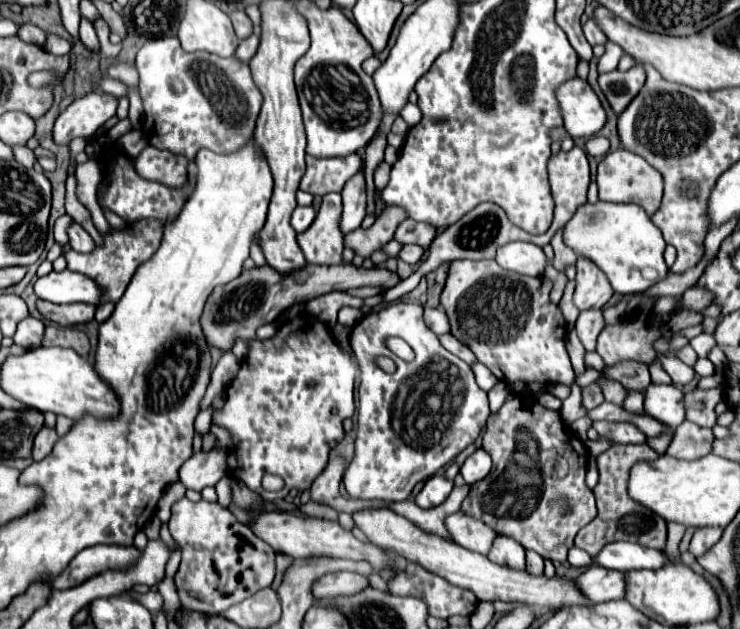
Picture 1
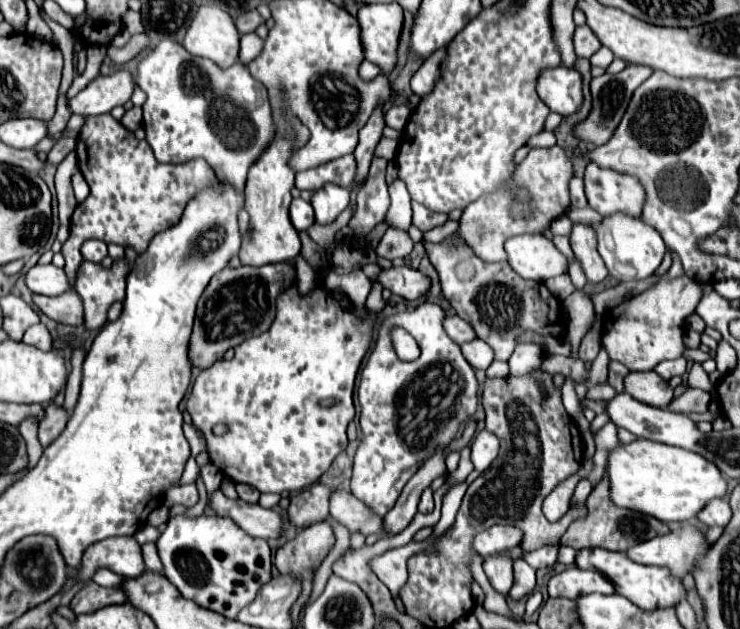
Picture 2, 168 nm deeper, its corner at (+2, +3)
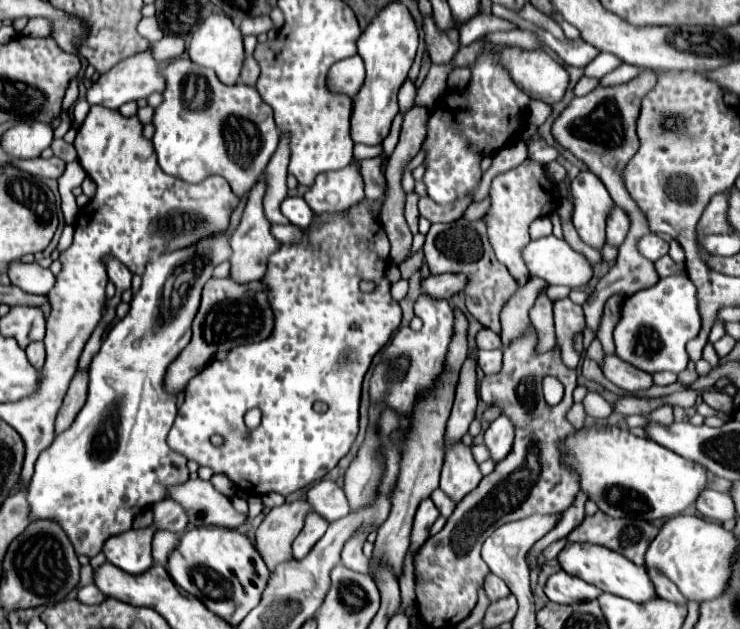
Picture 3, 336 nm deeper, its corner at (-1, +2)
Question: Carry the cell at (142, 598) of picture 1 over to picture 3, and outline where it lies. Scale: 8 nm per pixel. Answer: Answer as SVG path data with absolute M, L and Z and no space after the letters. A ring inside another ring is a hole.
M90 584L90 586L82 586L82 588L78 590L76 598L78 598L80 602L84 602L84 604L98 604L98 602L104 600L102 592L98 592L98 588L96 588L94 584Z

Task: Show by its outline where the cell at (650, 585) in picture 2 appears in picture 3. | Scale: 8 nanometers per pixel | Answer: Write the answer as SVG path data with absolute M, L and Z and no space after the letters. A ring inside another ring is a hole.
M568 542L564 546L564 550L558 554L558 564L570 576L578 576L588 584L594 584L602 592L610 592L610 594L616 594L616 596L622 596L622 598L630 598L634 602L646 602L646 600L656 596L652 582L648 580L646 568L632 566L630 560L626 560L618 552L604 548L604 546L586 544L586 542Z

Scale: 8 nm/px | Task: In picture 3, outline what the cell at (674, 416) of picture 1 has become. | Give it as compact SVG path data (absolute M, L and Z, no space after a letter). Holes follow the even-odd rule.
M604 354L602 374L622 390L644 390L652 386L652 376L648 372L634 368L632 364L620 360L616 354Z

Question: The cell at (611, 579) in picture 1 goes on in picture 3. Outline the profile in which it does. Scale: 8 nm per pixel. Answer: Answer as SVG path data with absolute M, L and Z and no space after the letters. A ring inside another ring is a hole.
M562 570L548 578L544 592L552 602L558 602L558 604L588 602L588 600L594 600L602 594L602 590L598 590L596 586L586 584L580 578L572 578Z

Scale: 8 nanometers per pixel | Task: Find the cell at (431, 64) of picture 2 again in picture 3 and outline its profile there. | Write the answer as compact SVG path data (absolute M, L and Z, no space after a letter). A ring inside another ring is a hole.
M478 14L474 16L472 20L468 20L466 24L462 24L460 28L460 42L462 46L468 46L472 44L476 38L488 34L488 32L496 32L496 30L514 30L516 26L506 22L506 20L500 20L496 16L486 16L486 14Z

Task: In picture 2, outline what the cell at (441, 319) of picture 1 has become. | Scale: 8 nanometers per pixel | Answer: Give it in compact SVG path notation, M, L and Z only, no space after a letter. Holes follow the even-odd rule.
M445 315L443 317L443 329L459 345L465 343L465 341L473 341L475 339L475 331L457 315Z

